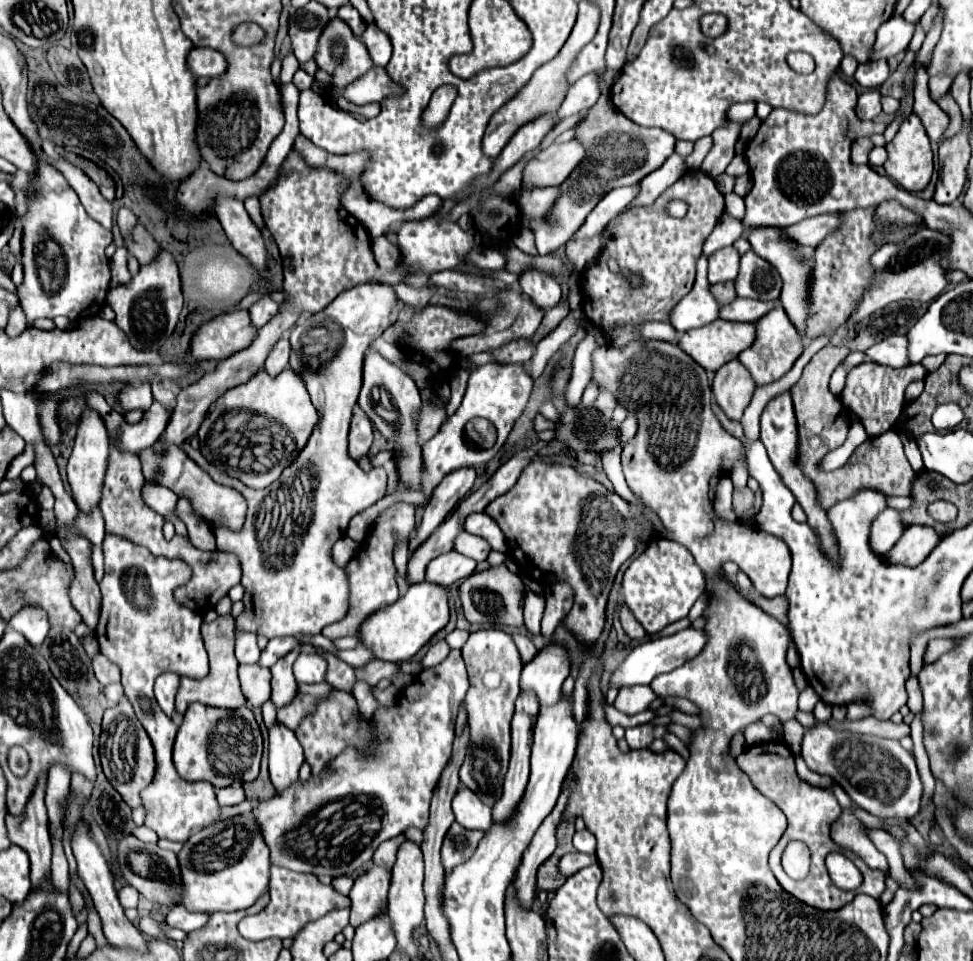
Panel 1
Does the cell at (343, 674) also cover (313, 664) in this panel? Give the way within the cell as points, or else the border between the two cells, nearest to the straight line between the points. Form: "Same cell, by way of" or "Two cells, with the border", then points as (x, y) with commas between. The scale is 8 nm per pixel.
Two cells, with the border (322, 654), (322, 656), (327, 660), (328, 663), (328, 669), (325, 675), (324, 682)

